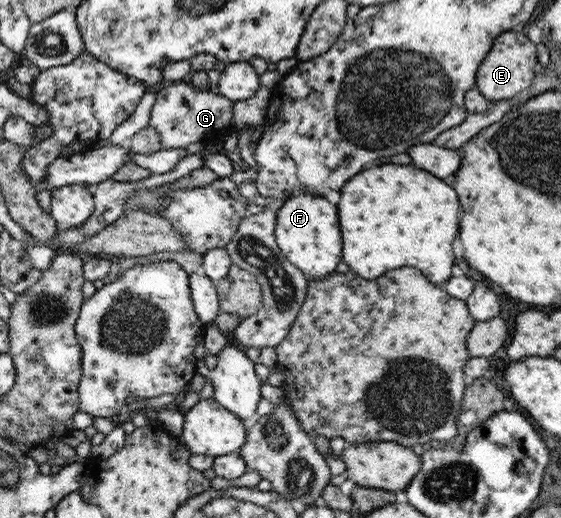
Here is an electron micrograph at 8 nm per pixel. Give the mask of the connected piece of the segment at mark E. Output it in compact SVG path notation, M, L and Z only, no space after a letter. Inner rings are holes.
M514 29L504 31L492 42L488 53L480 62L475 73L474 87L490 103L511 99L514 95L520 94L520 91L524 91L531 86L537 68L534 43Z

